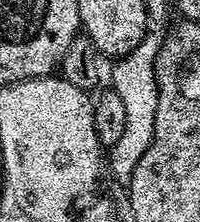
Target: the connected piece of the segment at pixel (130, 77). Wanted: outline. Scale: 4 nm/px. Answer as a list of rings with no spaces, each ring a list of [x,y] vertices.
[[[147,34],[138,46],[127,56],[119,56],[113,61],[110,69],[110,84],[120,96],[124,105],[124,134],[120,140],[108,148],[110,154],[110,172],[116,179],[128,182],[136,170],[136,162],[144,158],[144,150],[152,142],[152,134],[156,126],[156,98],[158,87],[154,77],[154,67],[158,57],[159,37]]]

